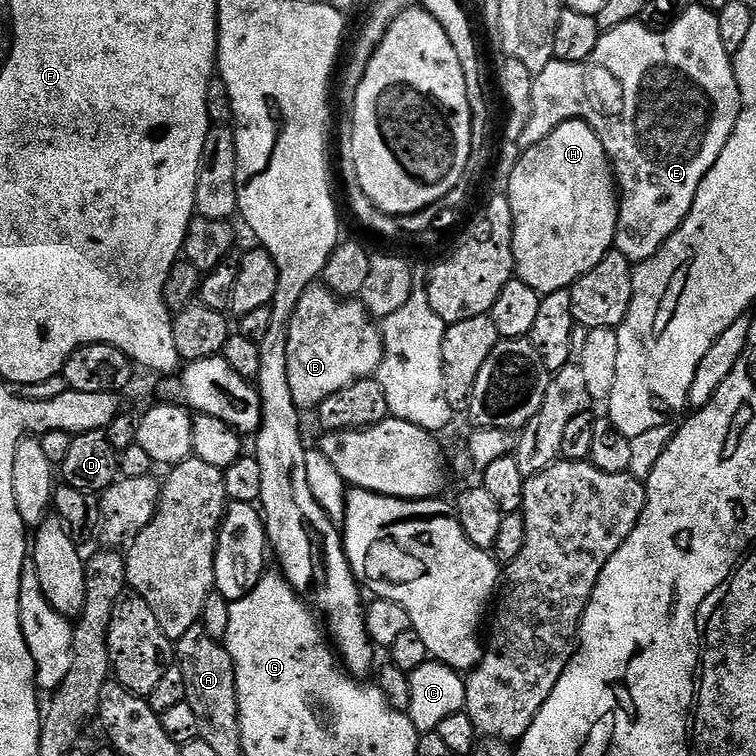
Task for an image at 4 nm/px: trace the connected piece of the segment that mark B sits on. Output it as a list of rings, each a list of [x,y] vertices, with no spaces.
[[[313,286],[306,290],[306,294],[302,294],[292,315],[292,321],[288,323],[290,391],[293,392],[294,402],[300,409],[319,409],[320,403],[330,398],[330,394],[338,394],[338,390],[346,390],[346,386],[359,380],[375,377],[383,357],[384,335],[380,332],[380,324],[359,299],[341,299],[323,286]]]

